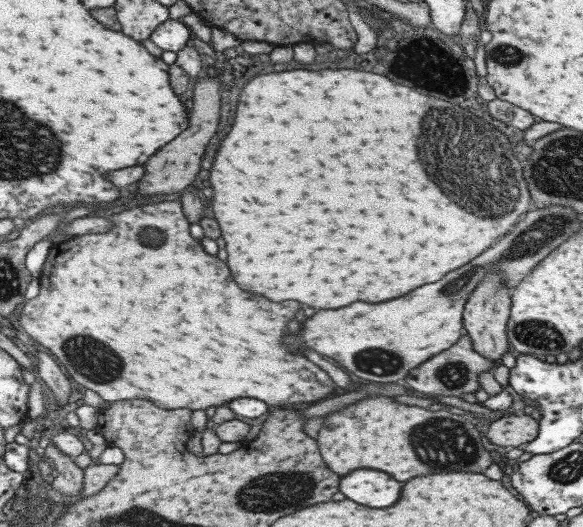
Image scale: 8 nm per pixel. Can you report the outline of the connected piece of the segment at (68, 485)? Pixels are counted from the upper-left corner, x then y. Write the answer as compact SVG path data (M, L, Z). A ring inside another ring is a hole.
M51 443L44 448L43 455L53 461L53 467L57 471L57 476L50 483L50 487L63 496L77 498L82 486L82 469L75 466L71 456L61 453Z

